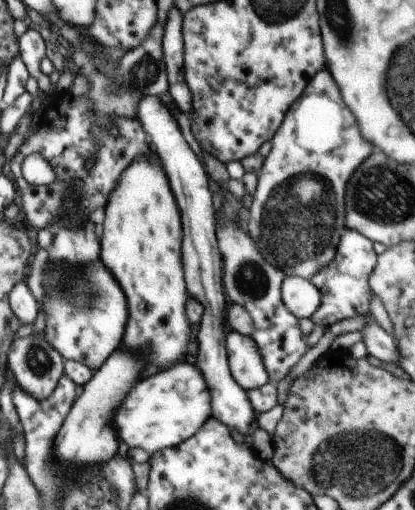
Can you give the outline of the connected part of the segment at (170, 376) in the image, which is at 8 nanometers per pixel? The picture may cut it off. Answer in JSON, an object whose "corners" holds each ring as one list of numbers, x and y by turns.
{"corners":[[180,362,156,376,140,379,116,412,114,424,119,440,128,448,140,448,154,454,194,436,211,415,210,392,200,370,195,364]]}

